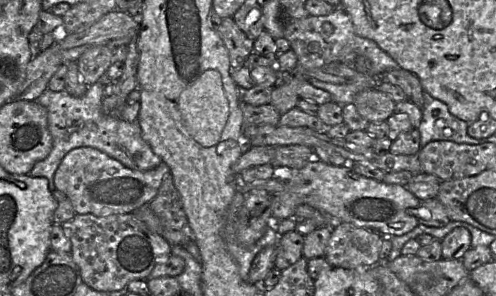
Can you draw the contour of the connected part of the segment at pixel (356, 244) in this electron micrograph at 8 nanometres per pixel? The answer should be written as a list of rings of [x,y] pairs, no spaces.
[[[347,222],[337,223],[331,229],[324,258],[332,267],[367,271],[380,262],[380,233]]]

